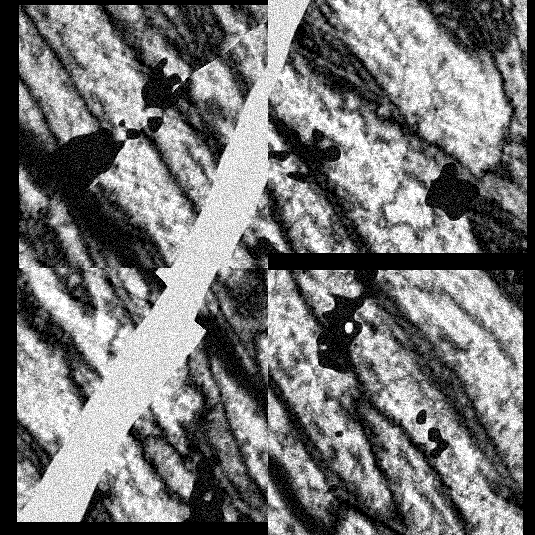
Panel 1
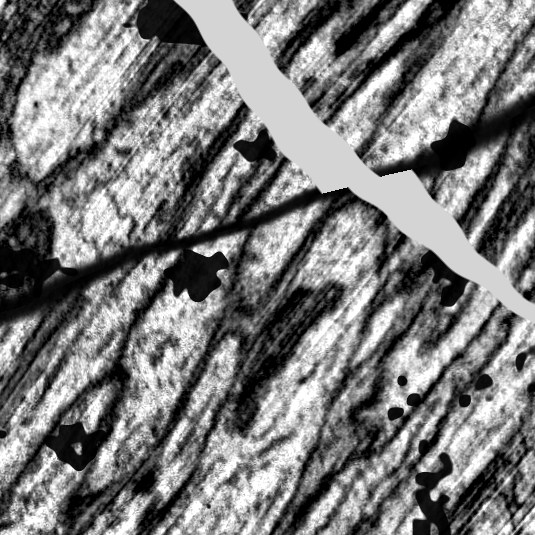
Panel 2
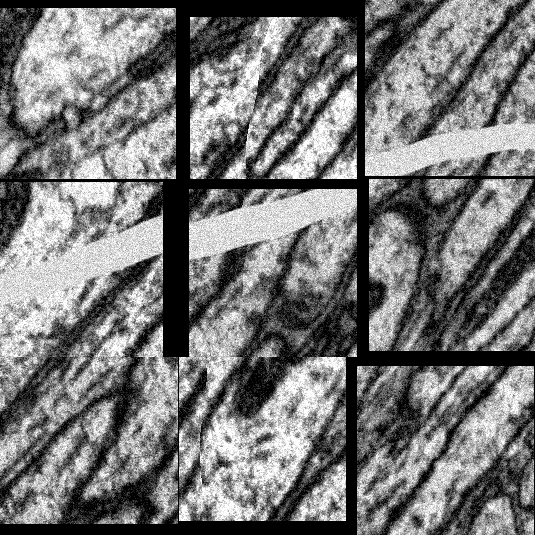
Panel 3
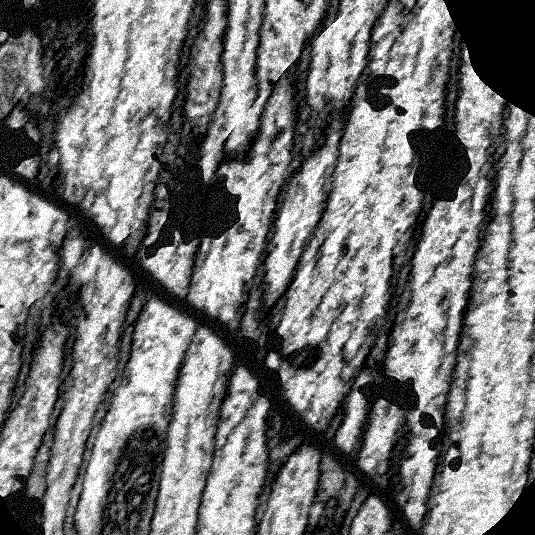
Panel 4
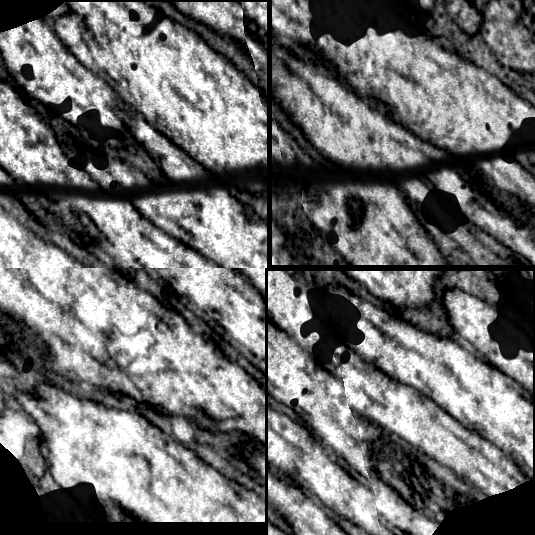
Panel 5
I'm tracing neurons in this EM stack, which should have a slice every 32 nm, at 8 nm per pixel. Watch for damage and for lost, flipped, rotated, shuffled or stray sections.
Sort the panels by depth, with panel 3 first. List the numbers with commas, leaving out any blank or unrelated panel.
3, 2, 1, 5, 4

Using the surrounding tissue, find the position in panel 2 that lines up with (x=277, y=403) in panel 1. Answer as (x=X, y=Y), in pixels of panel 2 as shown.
(x=198, y=381)

